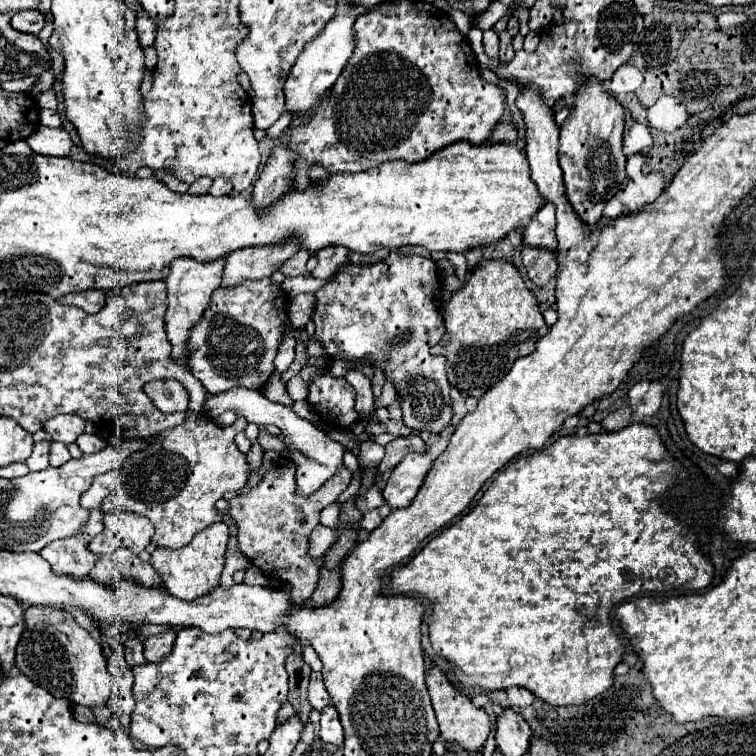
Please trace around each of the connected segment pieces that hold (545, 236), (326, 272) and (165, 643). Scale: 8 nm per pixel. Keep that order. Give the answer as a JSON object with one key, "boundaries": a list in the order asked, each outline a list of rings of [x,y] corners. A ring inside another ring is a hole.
{"boundaries":[[[[546,203],[537,215],[531,217],[529,225],[523,227],[523,243],[555,251],[557,249],[555,227],[556,218],[552,214],[552,203]]],[[[325,247],[317,253],[317,267],[313,269],[315,279],[329,279],[333,273],[349,265],[349,251],[345,247]]],[[[163,631],[159,635],[153,635],[145,639],[145,659],[147,661],[161,661],[169,653],[175,641],[175,631]]]]}

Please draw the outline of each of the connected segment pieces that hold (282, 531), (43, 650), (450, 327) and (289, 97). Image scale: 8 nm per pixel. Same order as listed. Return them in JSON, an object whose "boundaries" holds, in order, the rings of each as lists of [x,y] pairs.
{"boundaries":[[[[285,463],[269,469],[263,479],[247,493],[229,499],[229,513],[239,527],[239,551],[259,567],[267,577],[291,583],[291,605],[303,607],[319,581],[319,569],[323,559],[309,555],[309,535],[319,525],[319,513],[337,501],[337,497],[349,487],[351,471],[341,467],[321,489],[303,497],[297,493],[295,463]]],[[[29,607],[25,611],[25,623],[27,625],[15,655],[19,671],[55,697],[65,697],[85,707],[105,705],[113,681],[99,641],[81,629],[71,613],[55,607]]],[[[481,261],[469,281],[451,295],[443,317],[447,333],[431,353],[447,359],[449,383],[477,399],[501,381],[519,357],[533,353],[535,343],[549,331],[537,297],[525,287],[517,267],[507,261]]],[[[355,5],[349,11],[337,13],[333,19],[327,21],[325,29],[313,41],[309,41],[309,45],[305,45],[305,49],[301,51],[301,55],[297,57],[297,61],[293,65],[291,75],[285,81],[285,101],[287,101],[287,109],[291,113],[307,113],[333,87],[333,83],[337,81],[345,63],[353,55],[353,49],[355,49],[353,25],[355,25],[357,17],[363,15],[365,11],[369,11],[369,9],[363,5]]]]}

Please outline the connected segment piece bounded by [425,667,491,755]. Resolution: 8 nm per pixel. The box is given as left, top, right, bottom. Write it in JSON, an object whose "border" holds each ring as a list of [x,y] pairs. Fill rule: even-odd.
{"border":[[[431,667],[427,671],[427,689],[429,689],[429,695],[431,695],[431,703],[433,703],[433,709],[435,709],[435,715],[437,715],[437,721],[439,721],[439,729],[441,729],[441,737],[445,739],[445,743],[449,745],[459,745],[463,747],[467,753],[479,753],[485,745],[485,739],[491,731],[491,721],[489,721],[489,715],[483,711],[483,709],[477,709],[469,697],[463,697],[445,677],[445,673],[439,669],[439,667]]]}

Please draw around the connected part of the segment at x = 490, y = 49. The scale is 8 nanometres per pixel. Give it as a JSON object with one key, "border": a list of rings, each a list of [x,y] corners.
{"border":[[[493,29],[483,31],[483,47],[485,47],[485,53],[489,57],[497,57],[497,53],[499,53],[499,37],[497,37],[497,33]]]}

